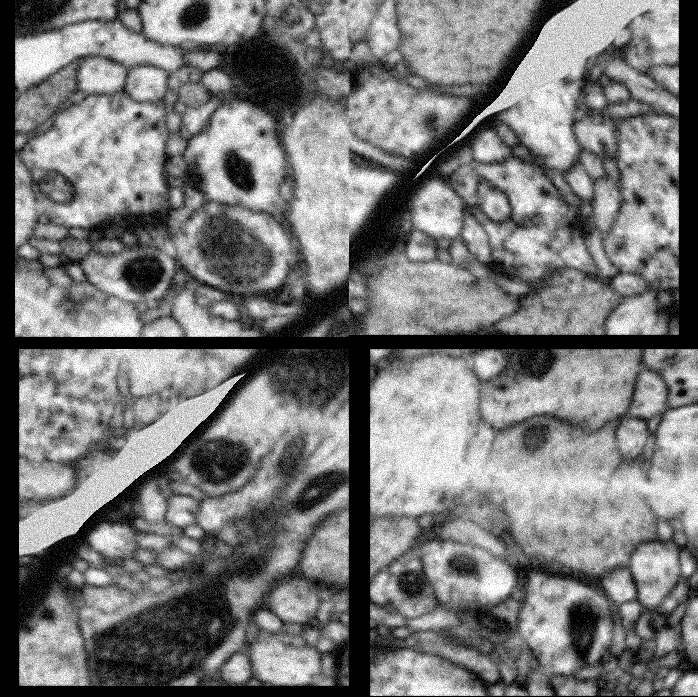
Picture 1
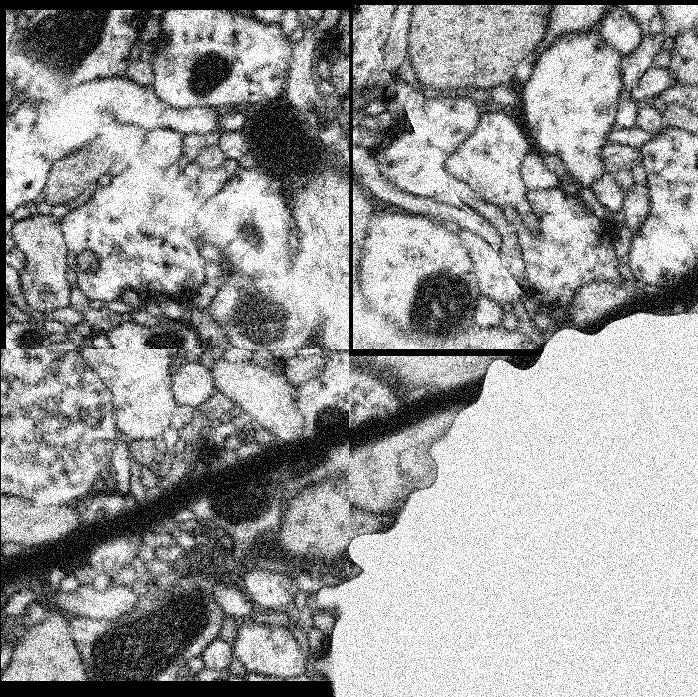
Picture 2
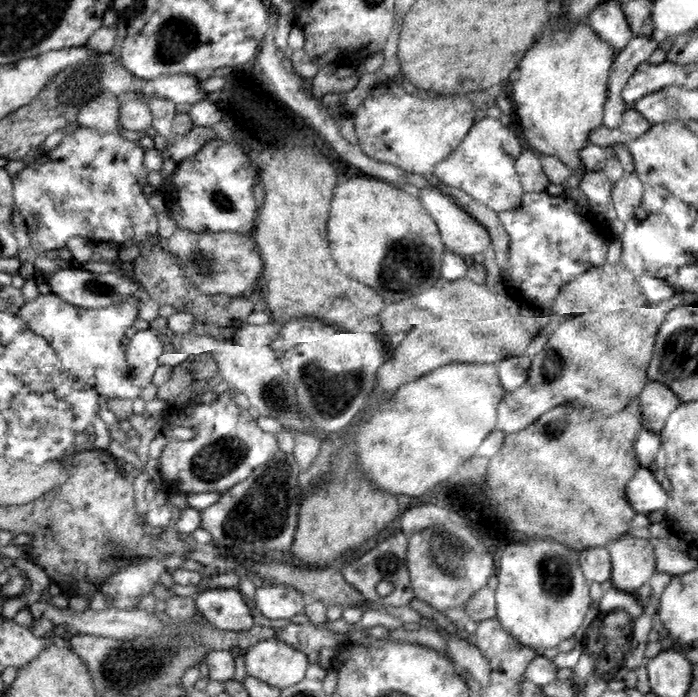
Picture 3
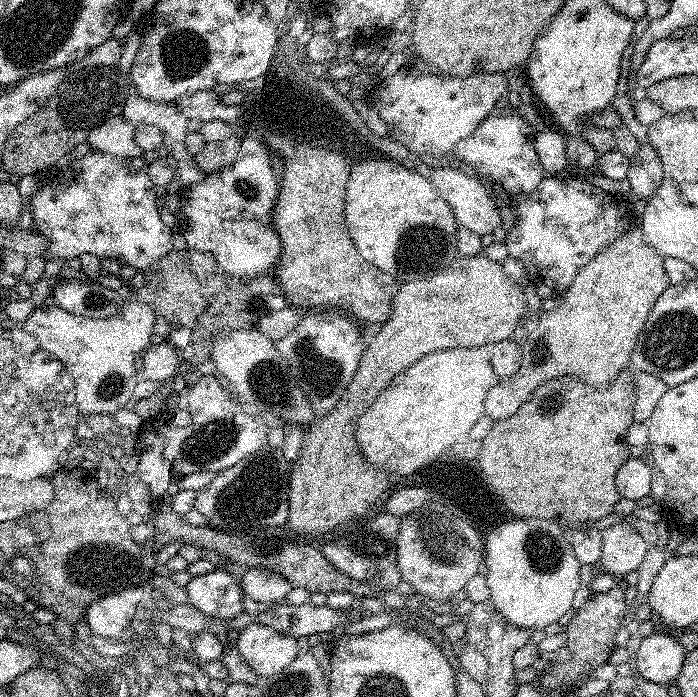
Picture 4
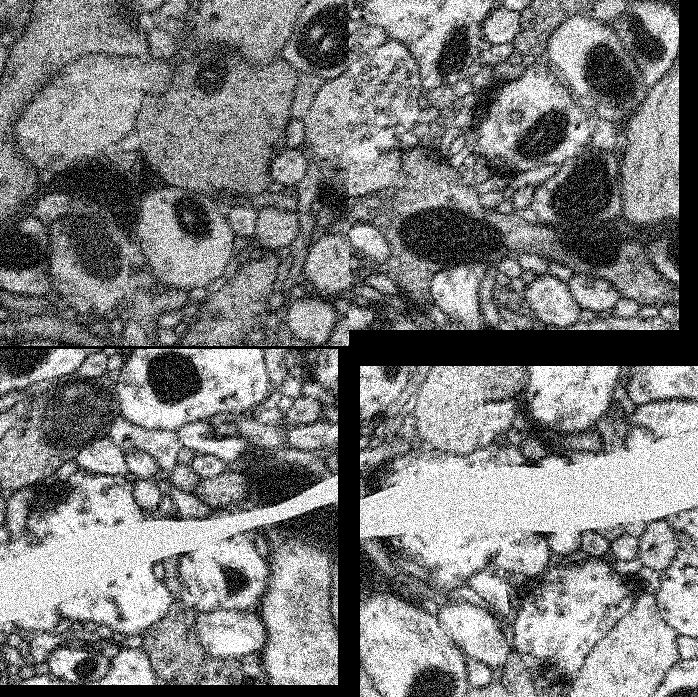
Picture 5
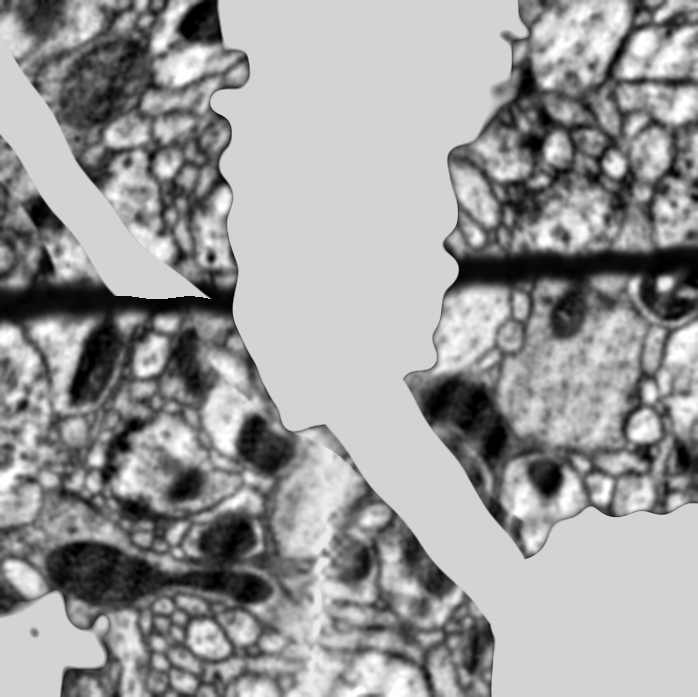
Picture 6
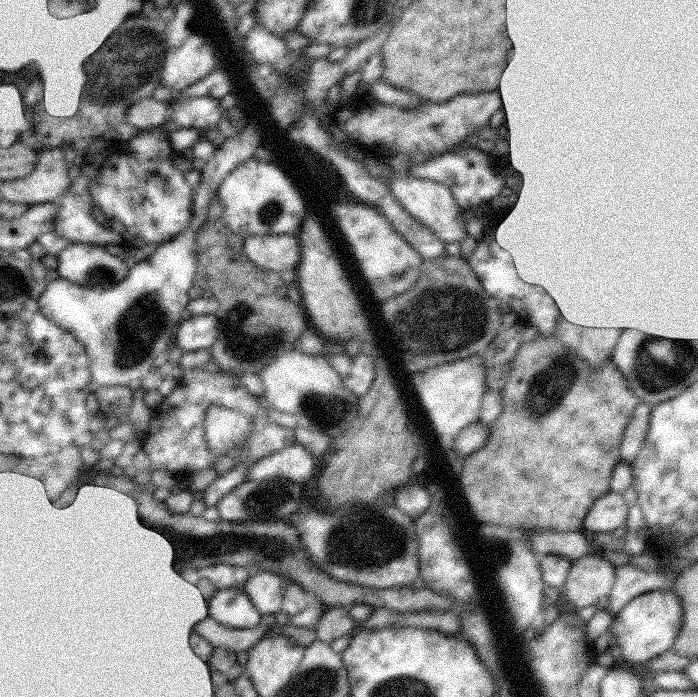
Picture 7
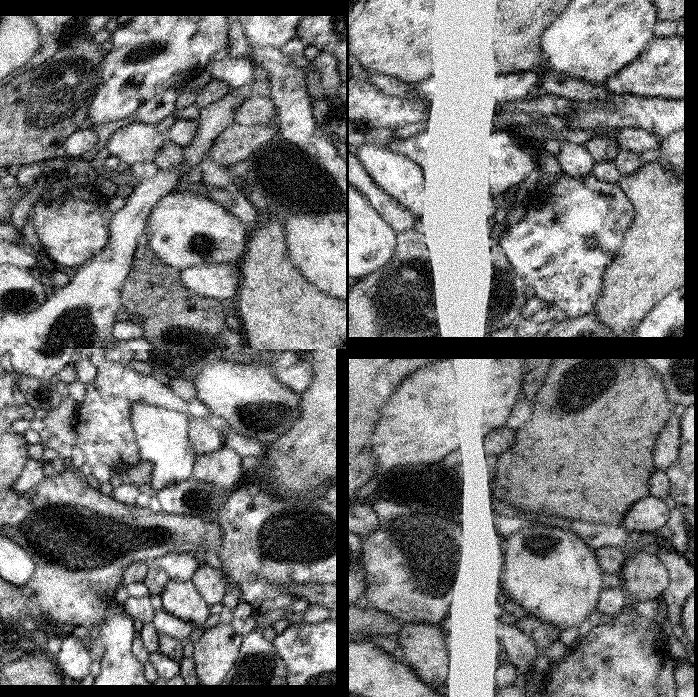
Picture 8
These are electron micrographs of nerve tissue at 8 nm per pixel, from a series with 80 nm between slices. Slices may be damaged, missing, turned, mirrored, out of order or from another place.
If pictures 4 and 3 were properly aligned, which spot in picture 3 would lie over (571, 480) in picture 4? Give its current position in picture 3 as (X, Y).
(583, 495)

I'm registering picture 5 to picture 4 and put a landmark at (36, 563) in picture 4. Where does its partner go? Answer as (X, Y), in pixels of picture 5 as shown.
(377, 233)

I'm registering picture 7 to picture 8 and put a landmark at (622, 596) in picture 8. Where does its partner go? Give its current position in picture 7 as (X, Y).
(560, 603)

